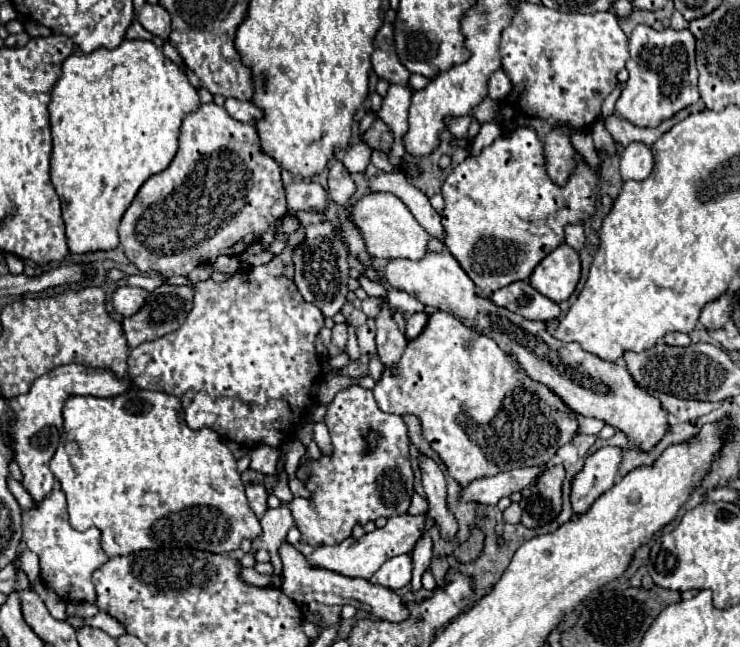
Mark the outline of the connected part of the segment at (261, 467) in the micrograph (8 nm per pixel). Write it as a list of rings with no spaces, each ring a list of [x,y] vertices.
[[[260,446],[260,448],[254,448],[250,450],[250,468],[252,470],[258,470],[258,472],[264,472],[264,474],[278,474],[276,472],[276,464],[278,464],[278,456],[280,452],[272,446]]]

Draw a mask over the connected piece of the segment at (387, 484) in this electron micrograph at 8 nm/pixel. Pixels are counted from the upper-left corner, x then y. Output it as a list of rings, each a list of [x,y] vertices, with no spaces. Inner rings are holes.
[[[350,386],[338,392],[328,404],[324,422],[332,436],[332,454],[312,460],[310,474],[302,480],[310,496],[294,496],[286,504],[302,534],[300,542],[310,546],[336,546],[350,538],[356,524],[364,526],[378,518],[406,514],[414,494],[408,428],[402,416],[382,412],[370,390]],[[370,432],[376,432],[380,438],[370,440]]]

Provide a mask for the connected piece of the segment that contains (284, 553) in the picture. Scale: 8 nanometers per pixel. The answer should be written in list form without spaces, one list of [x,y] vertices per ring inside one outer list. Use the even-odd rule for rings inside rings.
[[[288,542],[282,544],[280,556],[282,556],[282,564],[284,564],[282,592],[296,604],[310,604],[310,602],[338,604],[338,606],[352,604],[354,608],[366,610],[366,612],[374,614],[376,618],[388,620],[388,622],[404,622],[410,616],[402,598],[394,590],[386,590],[384,586],[374,586],[364,578],[346,578],[342,574],[330,574],[330,570],[310,570],[310,566],[306,566],[306,558],[298,550],[294,550],[294,546]]]

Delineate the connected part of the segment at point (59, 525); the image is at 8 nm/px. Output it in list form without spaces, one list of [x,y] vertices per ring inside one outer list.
[[[56,482],[52,492],[40,500],[32,510],[22,512],[24,526],[24,544],[28,550],[40,556],[40,578],[42,582],[54,590],[66,602],[96,602],[96,590],[92,584],[92,574],[102,564],[108,562],[100,546],[100,530],[90,528],[86,532],[78,532],[68,522],[66,512],[66,496]]]

